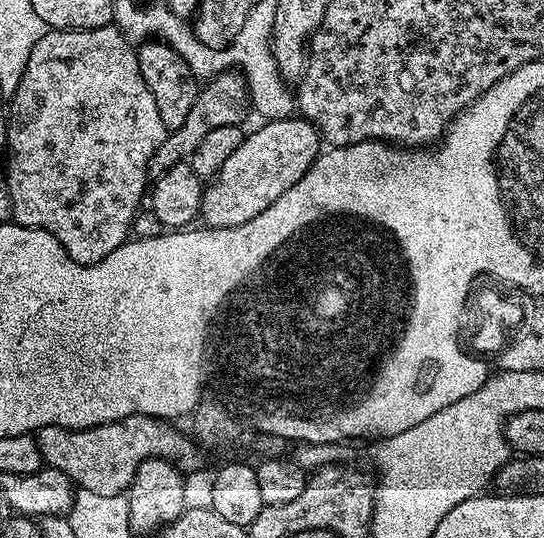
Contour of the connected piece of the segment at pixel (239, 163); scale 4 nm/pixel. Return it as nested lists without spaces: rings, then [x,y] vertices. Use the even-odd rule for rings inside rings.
[[[292,115],[281,120],[266,120],[262,125],[262,129],[257,129],[254,133],[250,132],[245,136],[243,143],[239,143],[239,147],[235,147],[234,153],[227,158],[227,163],[223,163],[217,176],[204,186],[199,217],[206,226],[215,229],[239,227],[247,223],[247,219],[255,219],[255,215],[267,211],[267,207],[271,207],[271,203],[275,203],[275,199],[279,199],[283,191],[295,187],[295,183],[303,179],[303,175],[313,166],[313,161],[322,152],[321,134],[312,123],[300,116]]]

